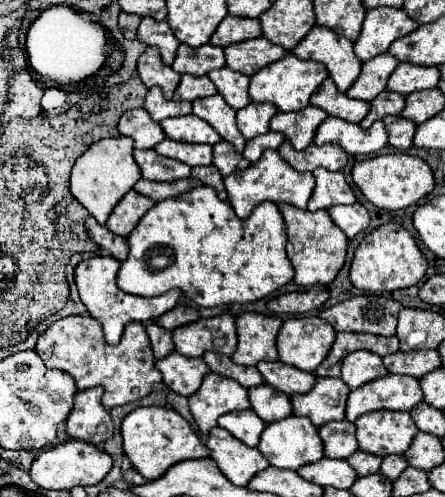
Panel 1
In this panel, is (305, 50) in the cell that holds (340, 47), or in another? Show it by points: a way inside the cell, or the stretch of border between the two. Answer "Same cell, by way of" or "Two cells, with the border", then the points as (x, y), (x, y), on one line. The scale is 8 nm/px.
Same cell, by way of (323, 46)

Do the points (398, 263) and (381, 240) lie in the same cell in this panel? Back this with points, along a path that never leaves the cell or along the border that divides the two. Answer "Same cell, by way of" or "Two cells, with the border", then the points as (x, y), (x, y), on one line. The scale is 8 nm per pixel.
Same cell, by way of (380, 257)

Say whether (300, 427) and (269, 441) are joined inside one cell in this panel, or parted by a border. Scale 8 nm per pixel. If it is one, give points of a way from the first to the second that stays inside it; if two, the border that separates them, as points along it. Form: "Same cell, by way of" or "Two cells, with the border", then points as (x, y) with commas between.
Same cell, by way of (291, 441)

